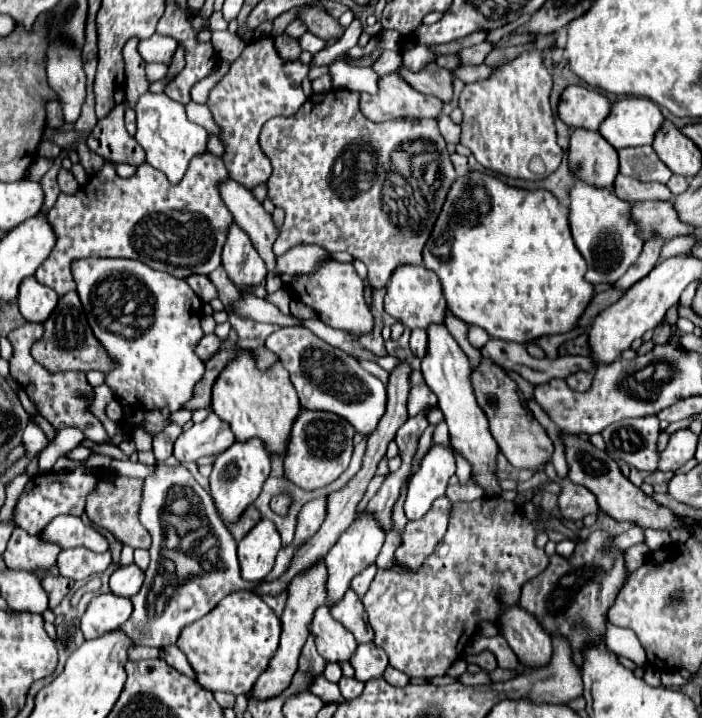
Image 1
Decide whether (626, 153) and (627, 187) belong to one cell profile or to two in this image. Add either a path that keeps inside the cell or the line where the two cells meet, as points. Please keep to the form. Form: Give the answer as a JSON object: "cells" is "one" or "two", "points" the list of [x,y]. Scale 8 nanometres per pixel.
{"cells":"two","points":[[619,173],[623,174],[623,176],[636,178],[637,180],[643,182],[655,181],[660,182],[661,184],[666,184]]}

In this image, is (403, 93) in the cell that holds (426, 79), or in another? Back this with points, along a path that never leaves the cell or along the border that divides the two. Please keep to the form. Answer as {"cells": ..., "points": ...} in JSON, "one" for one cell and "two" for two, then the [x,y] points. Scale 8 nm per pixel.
{"cells":"two","points":[[401,75],[403,80],[406,80],[421,94],[436,96],[444,103]]}

